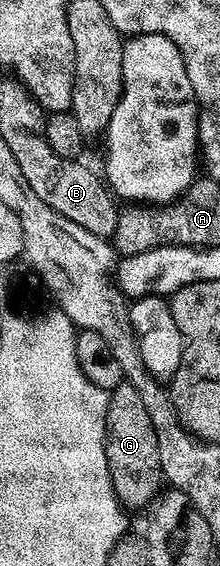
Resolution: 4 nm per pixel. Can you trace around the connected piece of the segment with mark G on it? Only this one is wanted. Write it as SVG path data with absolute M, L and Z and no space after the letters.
M124 382L109 392L105 415L105 453L113 493L122 509L145 508L149 503L150 507L163 488L159 441L155 438L155 426L151 426L151 418L139 398L139 390Z

